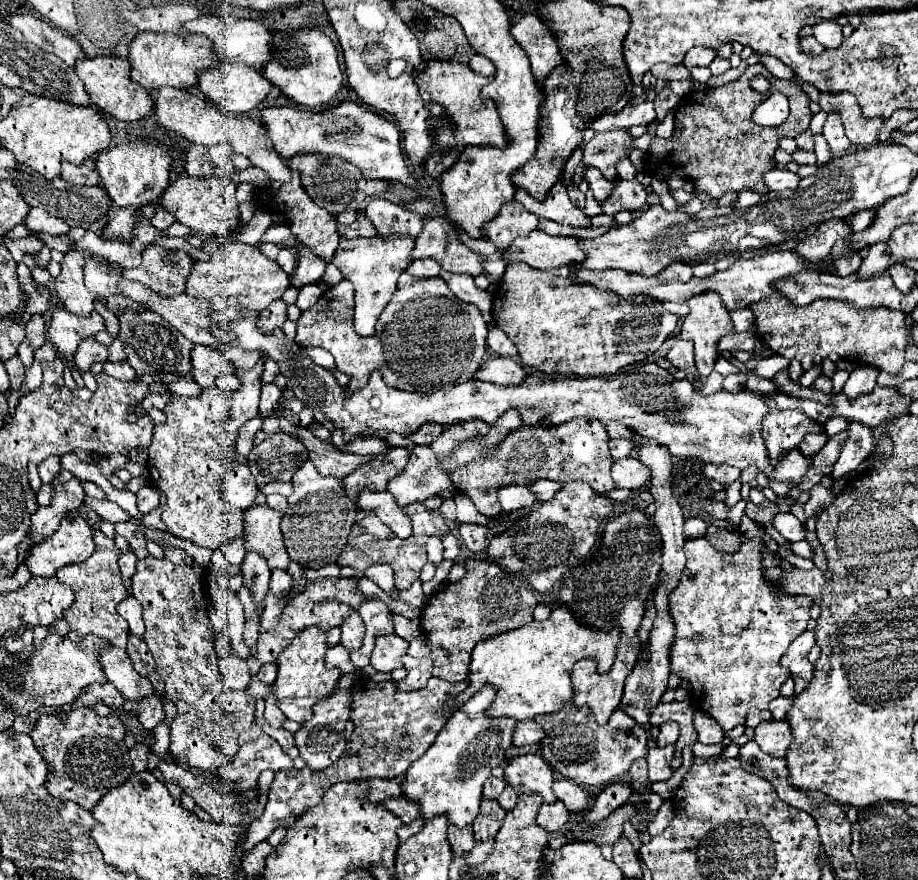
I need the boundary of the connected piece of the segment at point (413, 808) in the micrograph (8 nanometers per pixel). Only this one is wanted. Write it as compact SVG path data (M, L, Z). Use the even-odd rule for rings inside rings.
M389 798L381 802L391 814L395 814L403 824L411 824L413 820L419 818L419 806L407 798Z

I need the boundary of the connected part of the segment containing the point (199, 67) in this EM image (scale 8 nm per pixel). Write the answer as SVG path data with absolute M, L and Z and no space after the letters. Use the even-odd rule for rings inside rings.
M141 32L129 46L129 62L131 80L147 90L159 90L163 86L189 90L199 82L199 72L221 64L221 60L213 54L213 44L209 42L209 38L195 36L191 32Z

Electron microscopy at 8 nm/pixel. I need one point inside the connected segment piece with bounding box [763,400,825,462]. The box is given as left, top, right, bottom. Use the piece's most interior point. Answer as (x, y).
(782, 430)

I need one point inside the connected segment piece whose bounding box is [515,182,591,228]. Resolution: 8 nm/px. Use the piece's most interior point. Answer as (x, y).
(558, 207)

